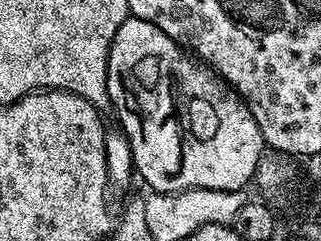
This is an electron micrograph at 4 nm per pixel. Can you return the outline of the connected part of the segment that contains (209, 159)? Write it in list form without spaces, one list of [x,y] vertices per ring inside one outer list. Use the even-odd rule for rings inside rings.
[[[129,17],[123,24],[119,24],[119,32],[115,32],[115,40],[109,49],[109,63],[107,64],[107,92],[109,93],[108,105],[113,106],[117,113],[119,129],[125,133],[127,140],[131,144],[133,153],[134,171],[150,187],[150,191],[159,194],[175,194],[178,190],[245,190],[254,181],[257,165],[262,155],[266,153],[267,147],[263,140],[263,132],[259,132],[259,124],[255,124],[255,116],[247,108],[247,104],[239,97],[236,90],[213,69],[212,66],[202,62],[200,58],[194,56],[185,47],[179,45],[167,32],[155,28],[147,20]]]

